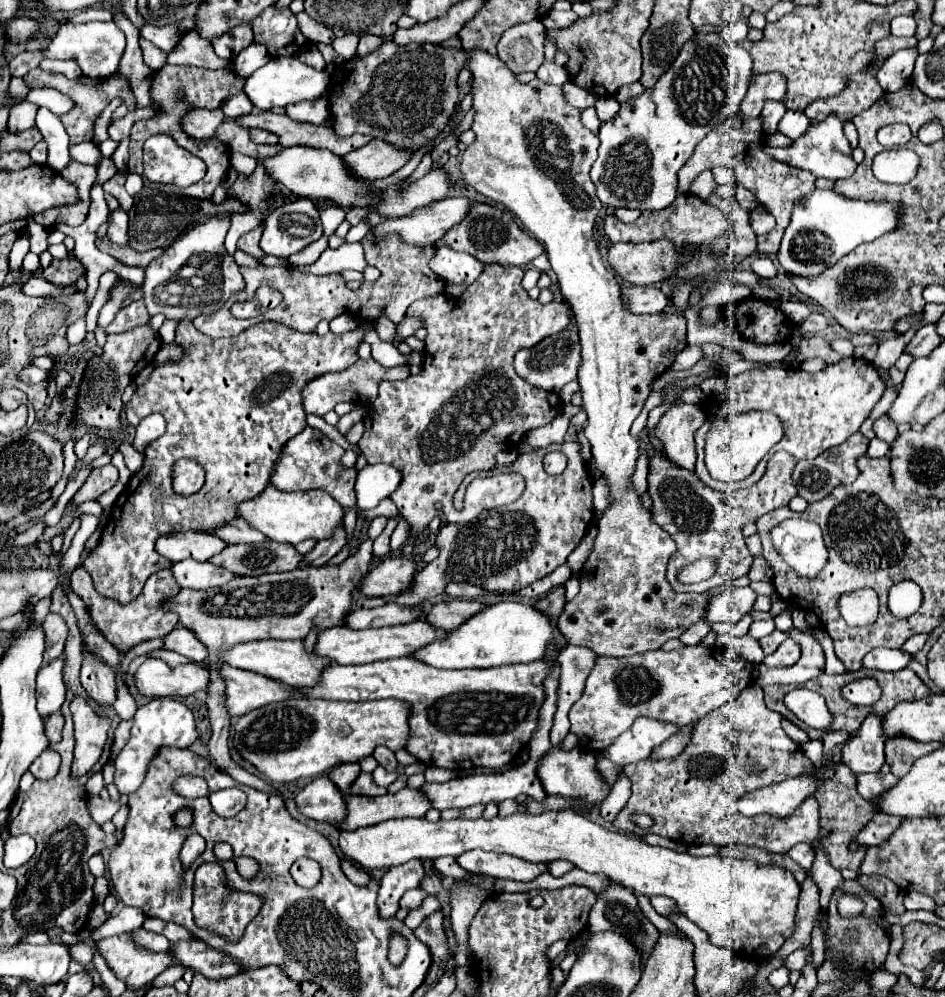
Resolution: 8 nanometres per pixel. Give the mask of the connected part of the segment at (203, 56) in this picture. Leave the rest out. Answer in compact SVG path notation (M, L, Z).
M188 30L188 34L184 34L184 38L180 38L180 42L176 44L176 50L168 52L166 62L178 64L178 66L180 64L182 66L198 66L198 68L208 68L208 70L218 70L228 64L226 60L218 58L214 54L212 44L202 40L198 36L198 32L194 32L194 30Z

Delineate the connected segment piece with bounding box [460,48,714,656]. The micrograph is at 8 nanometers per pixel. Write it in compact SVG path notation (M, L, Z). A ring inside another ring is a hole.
M480 48L470 52L468 68L472 72L474 88L472 104L476 108L476 116L472 130L476 132L476 140L466 146L460 160L460 172L476 192L512 210L534 234L534 238L546 246L552 270L558 276L560 292L572 306L580 332L582 366L578 382L584 398L582 408L588 414L584 436L592 446L592 460L598 474L606 478L612 498L598 520L594 548L578 574L580 592L566 604L564 614L560 614L558 630L564 638L568 638L568 644L590 648L600 656L632 656L638 652L658 650L666 640L680 638L692 624L702 620L706 616L708 602L714 596L710 592L676 594L670 588L666 570L670 556L676 552L676 544L666 530L654 524L650 510L642 506L642 498L632 486L632 474L640 456L640 440L630 434L630 426L652 392L652 382L664 374L676 354L686 348L686 318L678 312L660 312L652 316L624 312L620 302L620 284L606 268L598 252L598 244L594 242L594 224L602 202L596 198L596 186L590 182L590 168L598 156L598 138L580 122L580 108L566 102L562 86L552 86L538 78L530 84L522 84L500 58Z

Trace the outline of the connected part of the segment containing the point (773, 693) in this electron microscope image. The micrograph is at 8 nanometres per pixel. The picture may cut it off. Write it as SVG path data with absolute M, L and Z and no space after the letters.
M772 684L772 686L764 686L764 700L766 700L766 706L774 712L778 712L782 718L794 722L798 728L802 728L810 738L822 738L824 734L822 732L816 732L814 728L806 726L802 720L798 720L786 706L784 706L784 694L790 692L790 684Z

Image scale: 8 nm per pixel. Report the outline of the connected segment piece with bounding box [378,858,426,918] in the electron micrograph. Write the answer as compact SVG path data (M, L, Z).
M412 860L400 866L392 866L386 870L386 874L380 880L380 892L378 892L378 908L382 918L390 918L400 908L400 898L406 890L418 888L420 880L426 876L422 860Z

